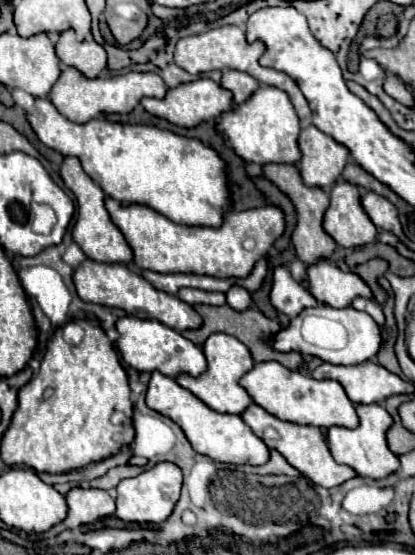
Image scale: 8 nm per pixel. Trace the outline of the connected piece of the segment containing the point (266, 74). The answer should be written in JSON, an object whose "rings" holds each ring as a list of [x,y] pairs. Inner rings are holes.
{"rings":[[[225,25],[225,27],[217,27],[217,29],[211,29],[207,33],[199,33],[199,35],[191,35],[191,37],[183,37],[179,39],[177,47],[175,47],[175,63],[197,75],[197,73],[205,73],[205,71],[213,71],[213,69],[219,69],[219,71],[227,71],[227,69],[235,69],[235,71],[243,71],[243,73],[249,73],[251,77],[255,77],[259,83],[263,85],[271,85],[271,87],[277,87],[277,89],[283,89],[289,97],[291,97],[291,103],[299,115],[299,119],[305,119],[311,115],[311,109],[301,93],[301,89],[297,87],[297,83],[281,73],[281,71],[275,71],[275,69],[269,69],[269,67],[261,67],[259,65],[259,57],[265,53],[265,45],[261,41],[255,41],[255,43],[247,43],[245,39],[245,31],[237,25]]]}

